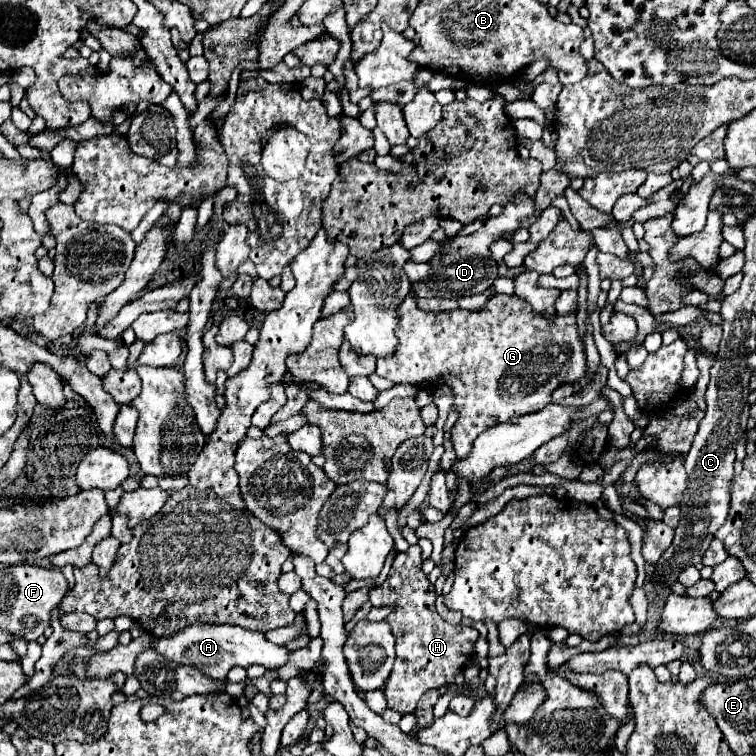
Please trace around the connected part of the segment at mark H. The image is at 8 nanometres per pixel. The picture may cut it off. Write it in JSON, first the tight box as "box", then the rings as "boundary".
{"box":[370,545,478,715],"boundary":[[[412,545],[408,551],[396,555],[388,579],[370,591],[370,603],[374,607],[396,603],[396,611],[386,617],[392,627],[392,635],[396,637],[396,661],[386,681],[384,695],[388,699],[388,707],[402,715],[412,713],[426,691],[438,689],[444,683],[452,683],[456,673],[472,659],[474,643],[478,639],[476,629],[468,625],[450,625],[440,619],[434,607],[434,587],[420,567],[420,547]]]}

